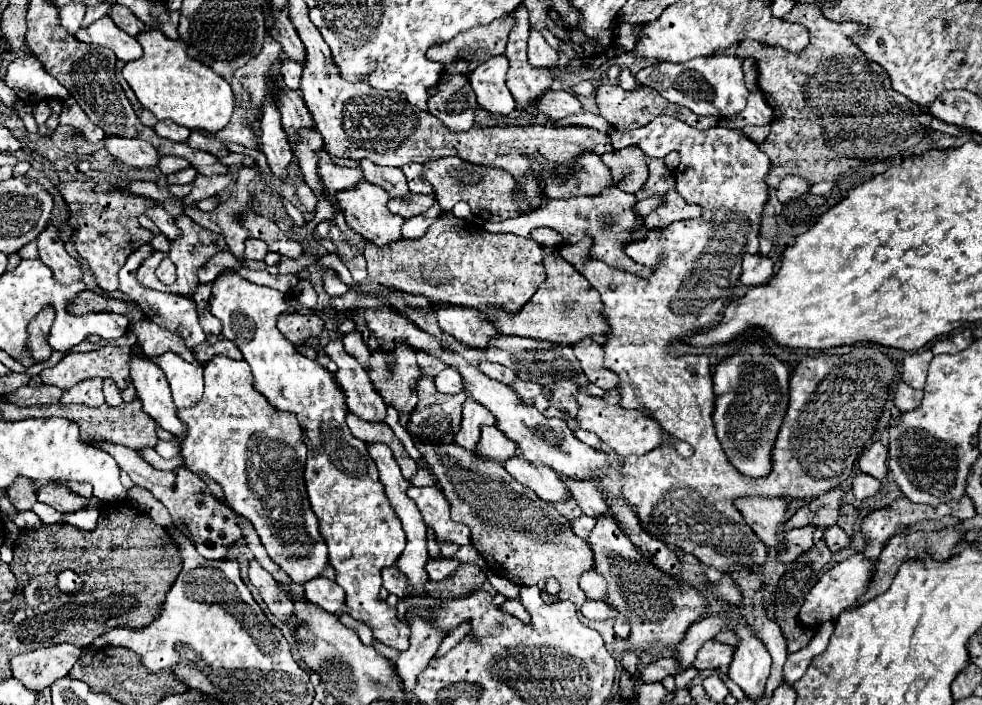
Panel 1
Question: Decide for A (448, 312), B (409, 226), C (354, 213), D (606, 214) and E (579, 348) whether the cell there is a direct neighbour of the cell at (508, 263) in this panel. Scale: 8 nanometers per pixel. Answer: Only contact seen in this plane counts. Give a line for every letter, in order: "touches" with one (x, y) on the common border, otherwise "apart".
A: touches (463, 305)
B: touches (425, 231)
C: touches (383, 246)
D: touches (503, 233)
E: apart

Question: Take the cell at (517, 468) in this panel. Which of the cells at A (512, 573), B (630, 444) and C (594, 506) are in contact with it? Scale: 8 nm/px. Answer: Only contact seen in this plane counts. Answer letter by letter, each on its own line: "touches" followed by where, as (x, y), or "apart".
A: touches (525, 486)
B: apart
C: touches (565, 485)

